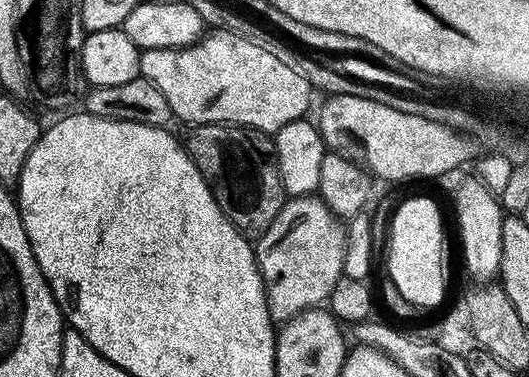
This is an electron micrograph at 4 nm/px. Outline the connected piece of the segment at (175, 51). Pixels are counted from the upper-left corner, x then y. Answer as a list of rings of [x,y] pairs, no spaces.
[[[209,30],[207,34],[201,38],[199,43],[193,43],[191,47],[171,47],[170,49],[150,49],[149,51],[140,52],[140,75],[148,79],[154,85],[158,85],[158,90],[162,92],[162,97],[166,97],[166,101],[170,101],[170,109],[173,116],[177,120],[185,119],[188,125],[199,125],[201,123],[234,123],[238,127],[253,127],[255,131],[265,133],[275,133],[278,129],[282,129],[282,125],[290,125],[290,121],[305,118],[308,107],[308,94],[310,88],[298,73],[287,65],[282,65],[274,54],[270,53],[268,48],[262,45],[254,45],[253,42],[246,41],[245,37],[236,36],[230,31]]]

